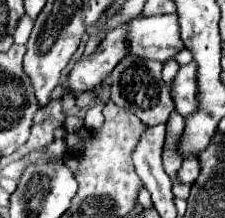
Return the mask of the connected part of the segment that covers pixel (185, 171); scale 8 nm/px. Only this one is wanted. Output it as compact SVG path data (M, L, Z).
M186 154L186 156L184 156L184 162L182 162L180 170L178 170L178 180L180 180L182 184L192 184L192 182L198 178L198 174L200 174L198 156Z

